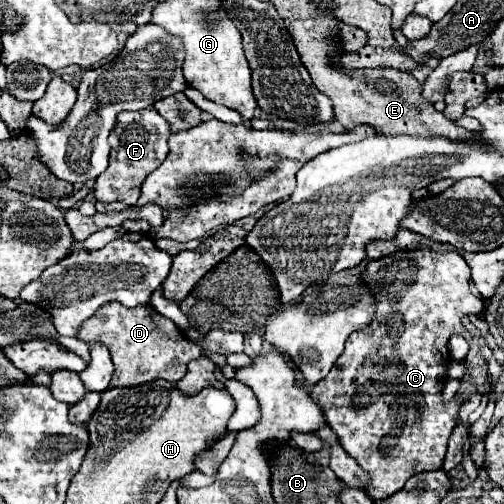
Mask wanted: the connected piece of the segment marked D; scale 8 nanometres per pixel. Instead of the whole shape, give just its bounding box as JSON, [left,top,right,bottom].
[79,303,201,387]

